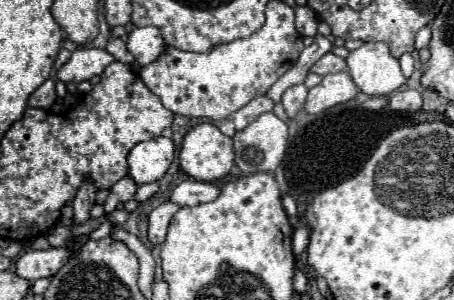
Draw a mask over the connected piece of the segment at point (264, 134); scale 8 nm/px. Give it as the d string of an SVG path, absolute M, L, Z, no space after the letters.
M262 113L246 129L236 131L234 161L242 173L260 173L276 169L288 147L288 125L274 113Z

